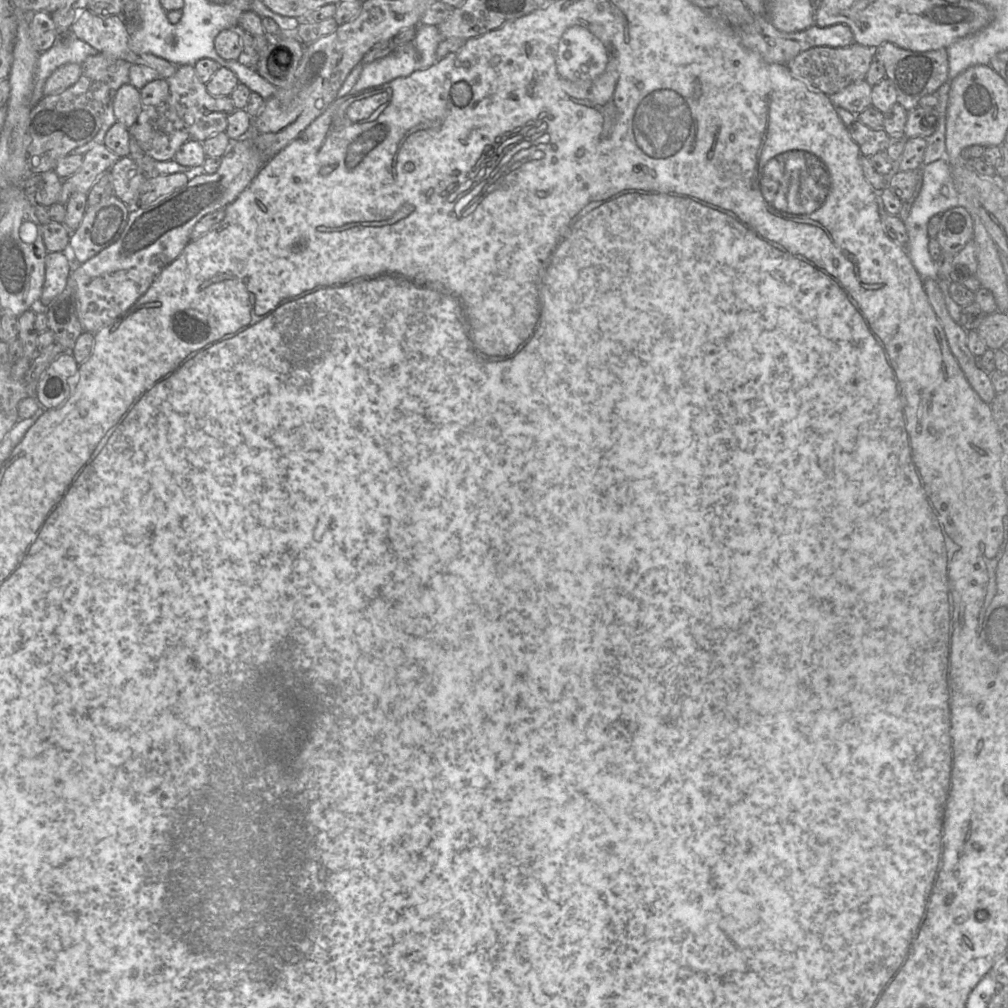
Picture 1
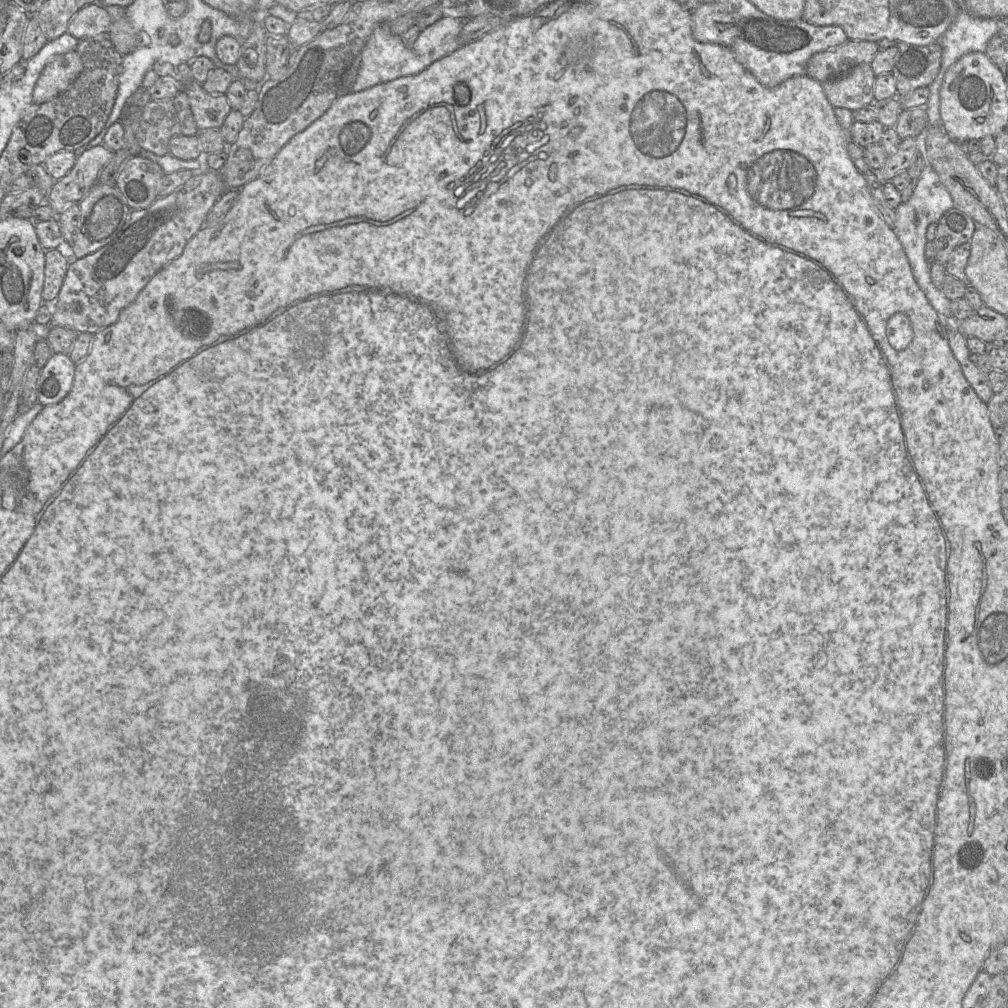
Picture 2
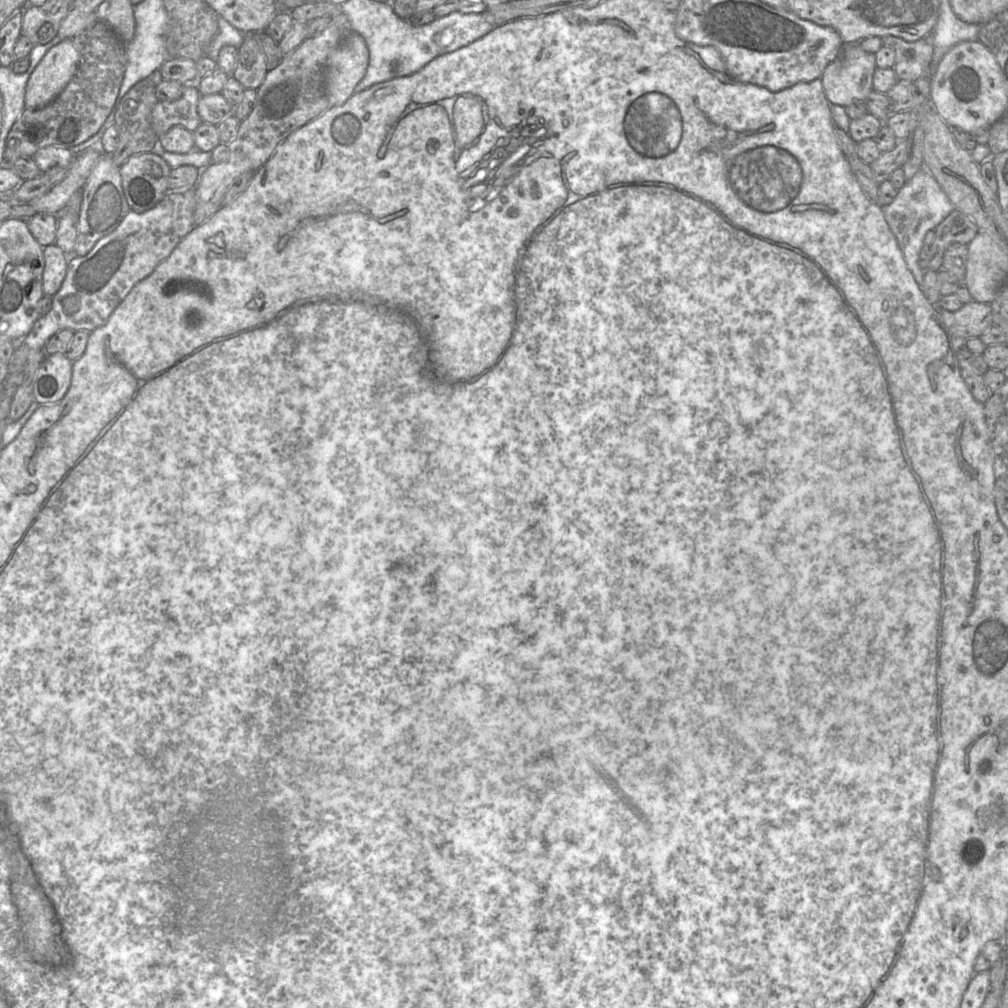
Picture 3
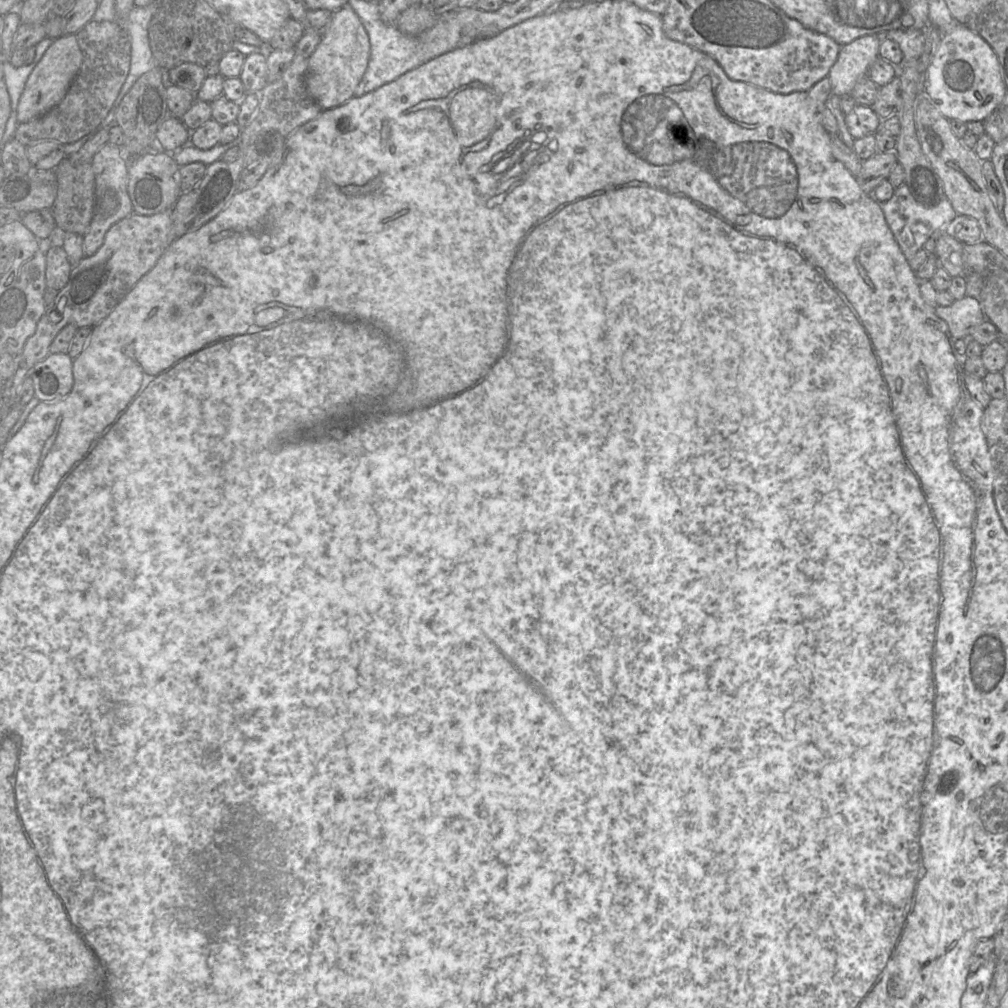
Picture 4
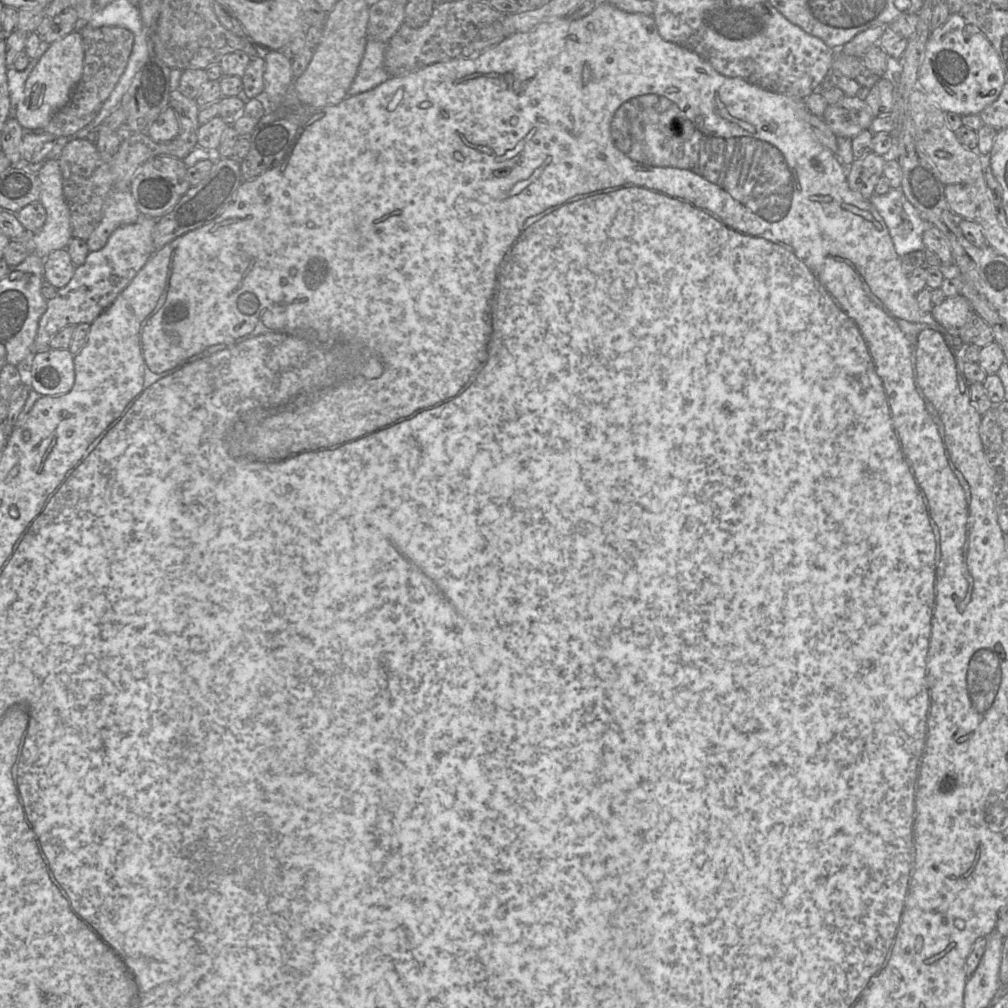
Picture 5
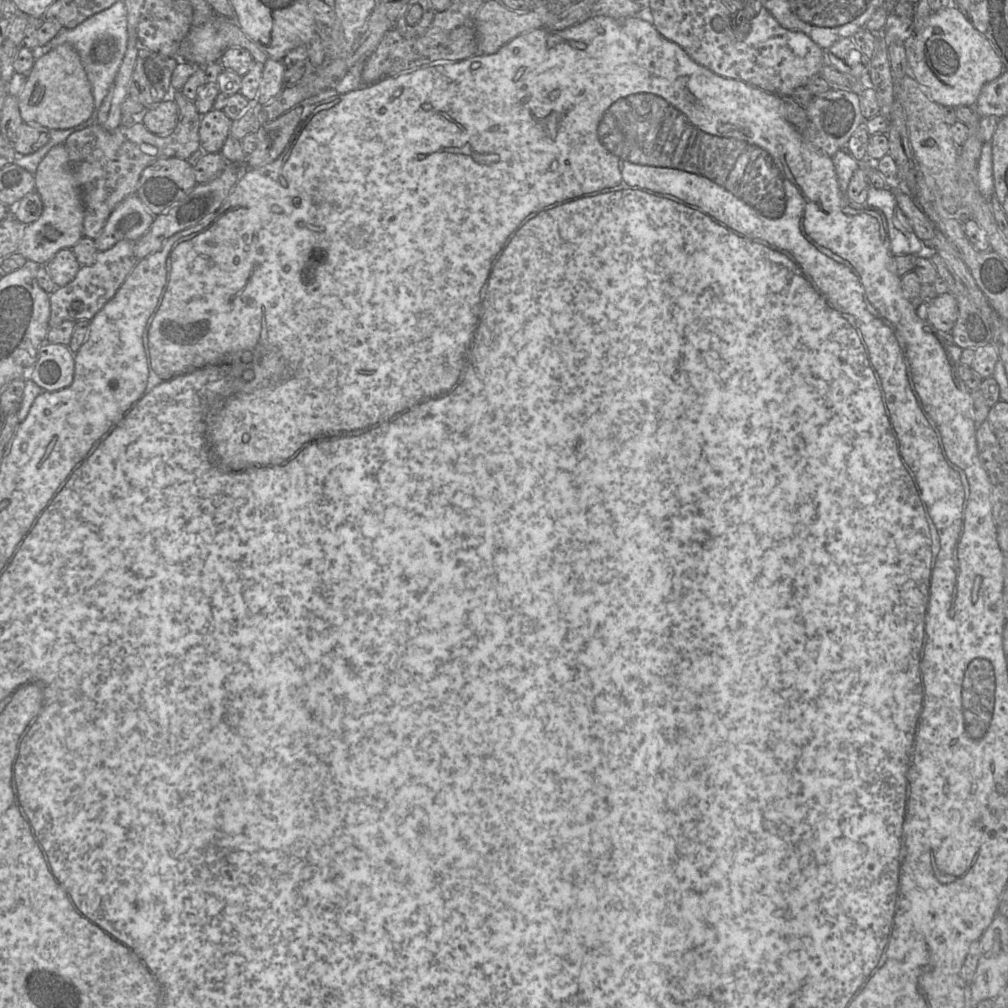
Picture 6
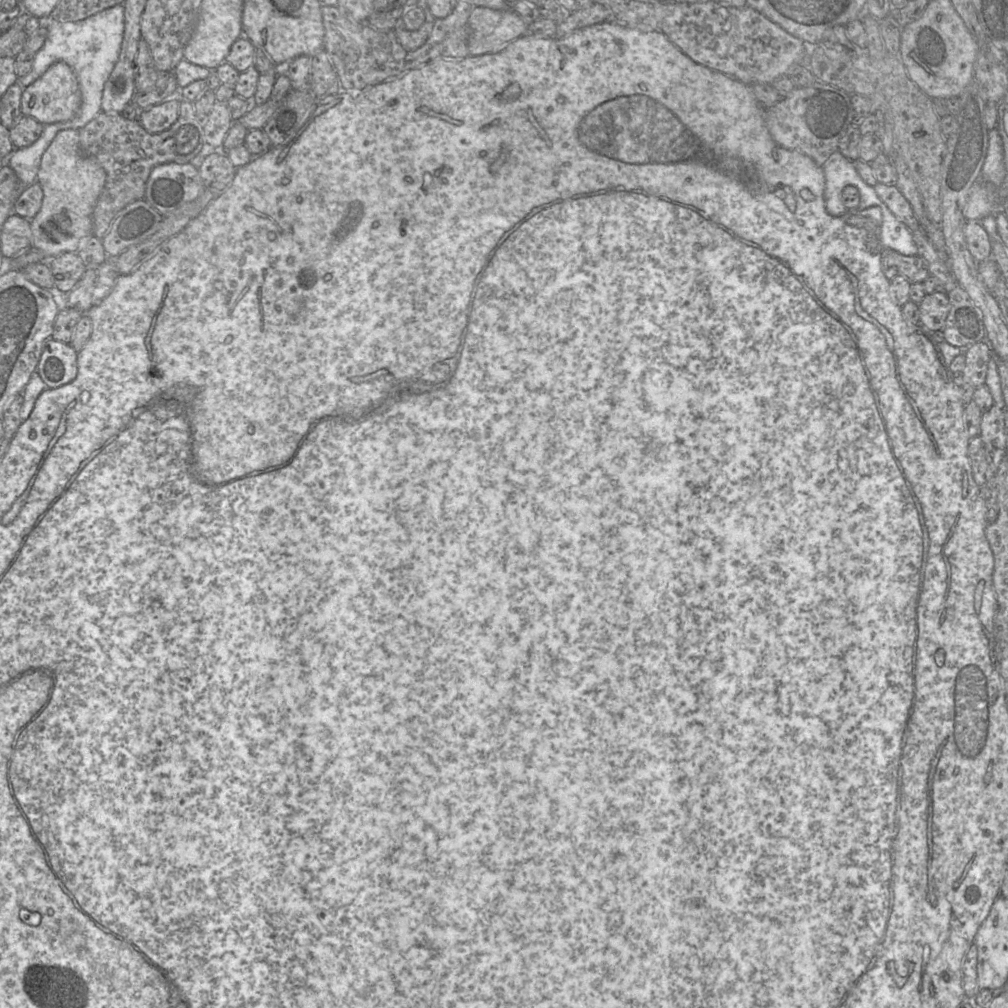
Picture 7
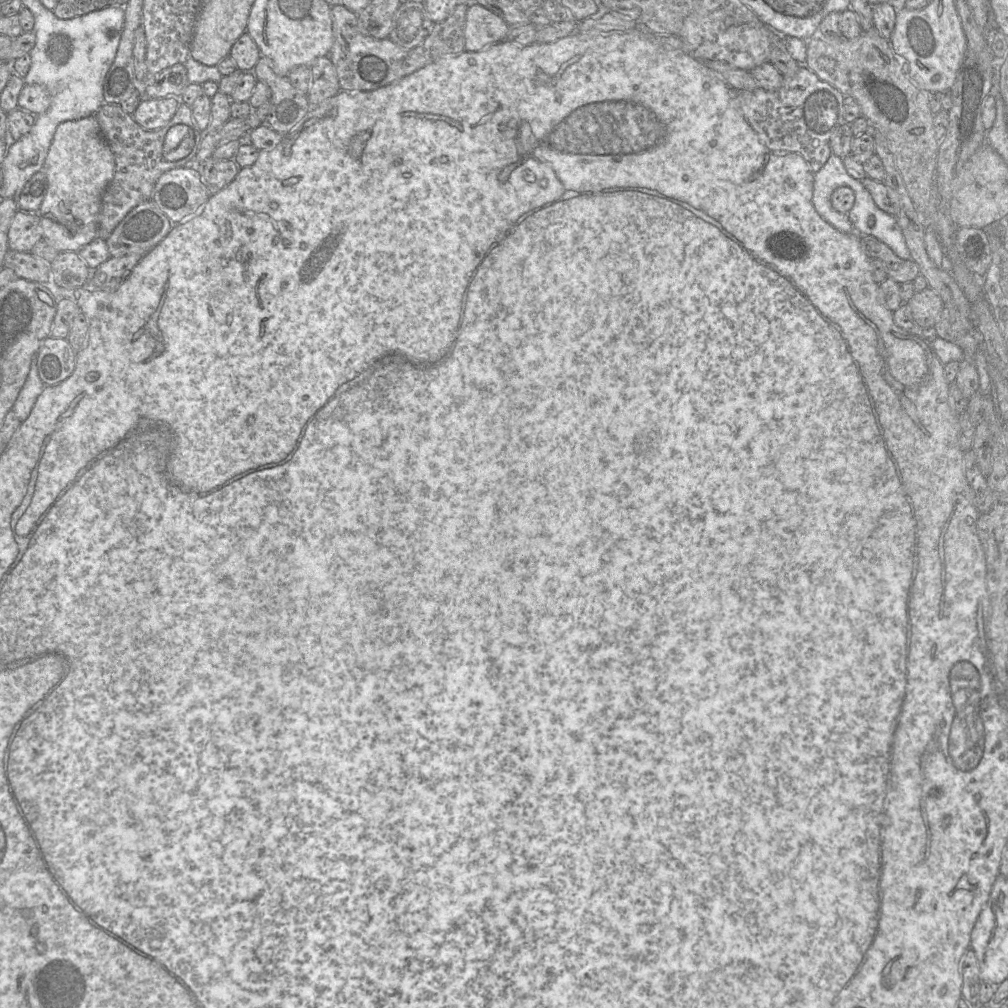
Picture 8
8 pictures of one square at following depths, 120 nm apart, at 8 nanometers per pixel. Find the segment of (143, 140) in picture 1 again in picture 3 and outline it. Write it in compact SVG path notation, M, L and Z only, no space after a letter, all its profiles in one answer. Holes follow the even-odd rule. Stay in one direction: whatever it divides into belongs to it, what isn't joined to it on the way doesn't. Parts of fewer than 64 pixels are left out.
M196 84L184 85L181 97L174 101L158 101L151 115L151 125L158 137L179 125L194 132L202 123L198 113L201 94Z

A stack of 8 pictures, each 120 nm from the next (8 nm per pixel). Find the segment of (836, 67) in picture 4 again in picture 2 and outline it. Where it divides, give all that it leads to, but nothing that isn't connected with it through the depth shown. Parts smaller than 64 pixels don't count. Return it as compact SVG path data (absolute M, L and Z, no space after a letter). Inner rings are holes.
M859 64L847 74L823 84L826 97L832 107L855 111L874 101L876 76L871 64Z

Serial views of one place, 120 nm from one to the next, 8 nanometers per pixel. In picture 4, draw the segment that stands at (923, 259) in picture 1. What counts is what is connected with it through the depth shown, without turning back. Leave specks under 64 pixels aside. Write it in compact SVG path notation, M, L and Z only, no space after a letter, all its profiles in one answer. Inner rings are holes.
M904 184L894 190L893 196L884 203L878 203L886 223L888 224L896 242L909 262L925 242L935 233L942 232L958 213L954 210L948 199L943 199L933 207L925 207L917 202L908 187Z

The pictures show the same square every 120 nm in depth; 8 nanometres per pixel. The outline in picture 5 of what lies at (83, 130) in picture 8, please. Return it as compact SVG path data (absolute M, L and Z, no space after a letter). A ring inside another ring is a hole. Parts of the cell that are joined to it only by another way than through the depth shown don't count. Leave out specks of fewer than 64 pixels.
M48 160L37 173L40 180L40 201L44 206L47 218L38 233L26 233L26 236L10 240L4 249L3 260L9 267L15 267L30 255L37 255L42 259L53 251L67 249L74 238L71 232L70 210L63 194L62 172L58 160Z

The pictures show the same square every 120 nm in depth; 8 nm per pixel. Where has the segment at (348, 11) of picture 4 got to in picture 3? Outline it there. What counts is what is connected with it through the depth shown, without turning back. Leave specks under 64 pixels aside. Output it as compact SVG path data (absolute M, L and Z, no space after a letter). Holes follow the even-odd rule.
M349 32L328 56L325 70L325 93L330 106L345 103L364 77L369 63L369 50L364 38Z

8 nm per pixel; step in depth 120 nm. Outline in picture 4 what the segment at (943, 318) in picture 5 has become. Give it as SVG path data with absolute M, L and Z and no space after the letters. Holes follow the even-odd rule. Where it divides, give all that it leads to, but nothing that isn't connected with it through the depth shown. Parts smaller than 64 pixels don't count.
M968 295L950 306L936 306L934 313L946 322L953 339L970 339L975 327L986 319L978 298Z

